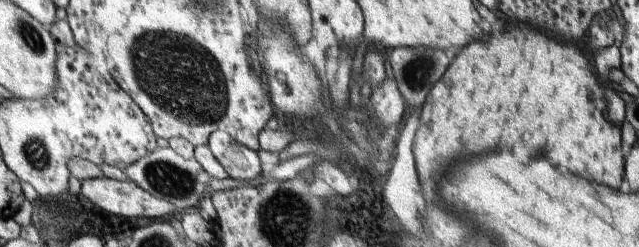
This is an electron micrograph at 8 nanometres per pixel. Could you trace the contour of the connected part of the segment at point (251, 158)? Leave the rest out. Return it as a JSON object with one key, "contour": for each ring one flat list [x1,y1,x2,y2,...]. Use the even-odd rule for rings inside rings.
{"contour":[[222,130,213,132,207,146,232,179,250,181,260,175,257,151,248,149,228,132]]}

